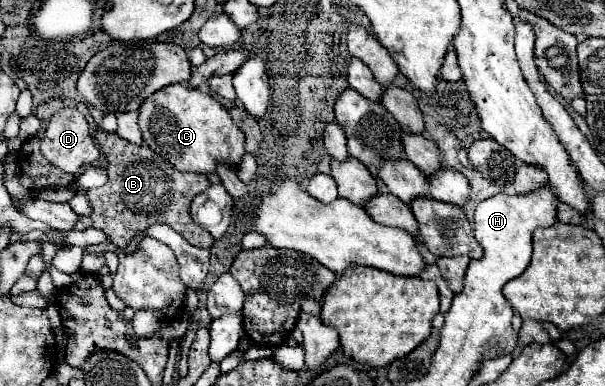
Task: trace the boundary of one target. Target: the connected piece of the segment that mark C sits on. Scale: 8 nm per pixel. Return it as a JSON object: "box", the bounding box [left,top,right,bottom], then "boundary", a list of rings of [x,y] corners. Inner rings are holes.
{"box":[139,85,245,175],"boundary":[[[167,85],[167,89],[159,89],[159,93],[153,93],[141,105],[139,127],[145,143],[179,171],[209,175],[215,173],[219,163],[235,169],[245,155],[245,137],[241,129],[233,123],[227,109],[201,89],[187,89],[185,85]]]}

